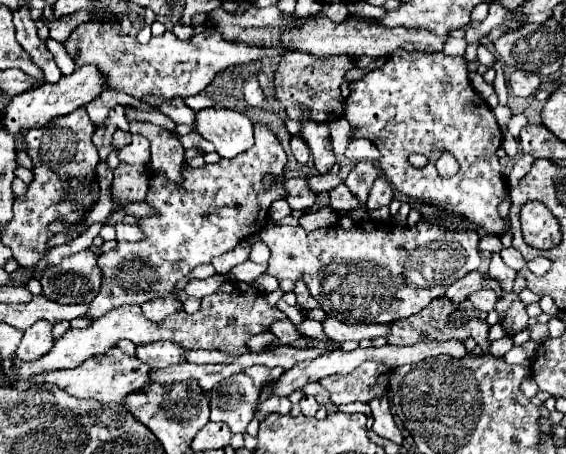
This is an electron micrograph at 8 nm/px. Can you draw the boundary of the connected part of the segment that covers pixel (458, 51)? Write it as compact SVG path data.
M449 37L444 44L443 53L445 55L463 56L464 55L464 38Z

